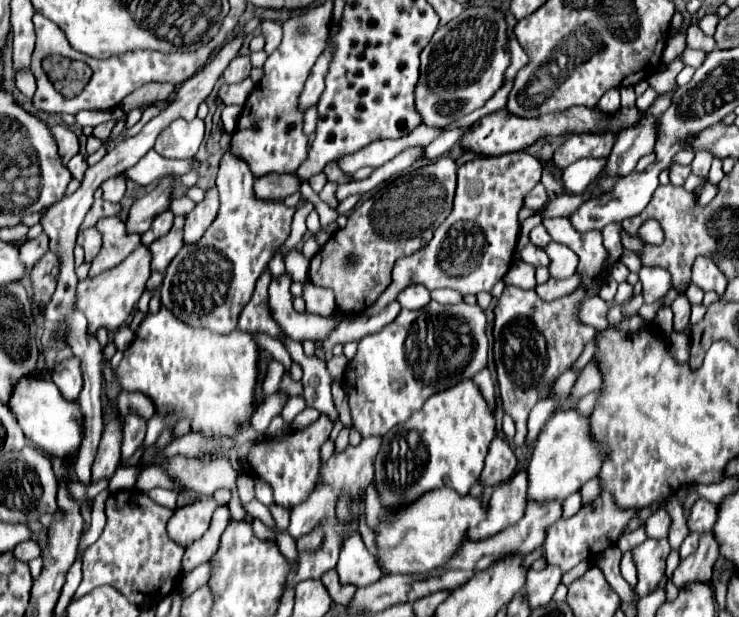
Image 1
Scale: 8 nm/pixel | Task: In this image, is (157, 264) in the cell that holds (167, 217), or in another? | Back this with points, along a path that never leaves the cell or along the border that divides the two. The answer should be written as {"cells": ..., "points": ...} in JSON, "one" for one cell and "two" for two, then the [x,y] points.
{"cells":"two","points":[[149,247],[150,244],[152,244],[152,242],[155,242],[158,238],[165,236],[172,229],[175,217]]}

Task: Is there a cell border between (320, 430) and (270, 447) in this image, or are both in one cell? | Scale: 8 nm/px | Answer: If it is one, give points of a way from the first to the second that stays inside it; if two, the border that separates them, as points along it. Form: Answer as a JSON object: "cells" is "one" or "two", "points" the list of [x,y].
{"cells":"one","points":[[313,443]]}

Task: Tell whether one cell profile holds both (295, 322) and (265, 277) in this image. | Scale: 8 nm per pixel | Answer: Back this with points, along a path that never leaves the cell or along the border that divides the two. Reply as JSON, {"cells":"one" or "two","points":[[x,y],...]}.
{"cells":"two","points":[[273,278],[268,288],[269,309],[272,318],[274,318],[274,320],[278,323],[278,326],[280,326],[280,328],[282,329],[284,335]]}

